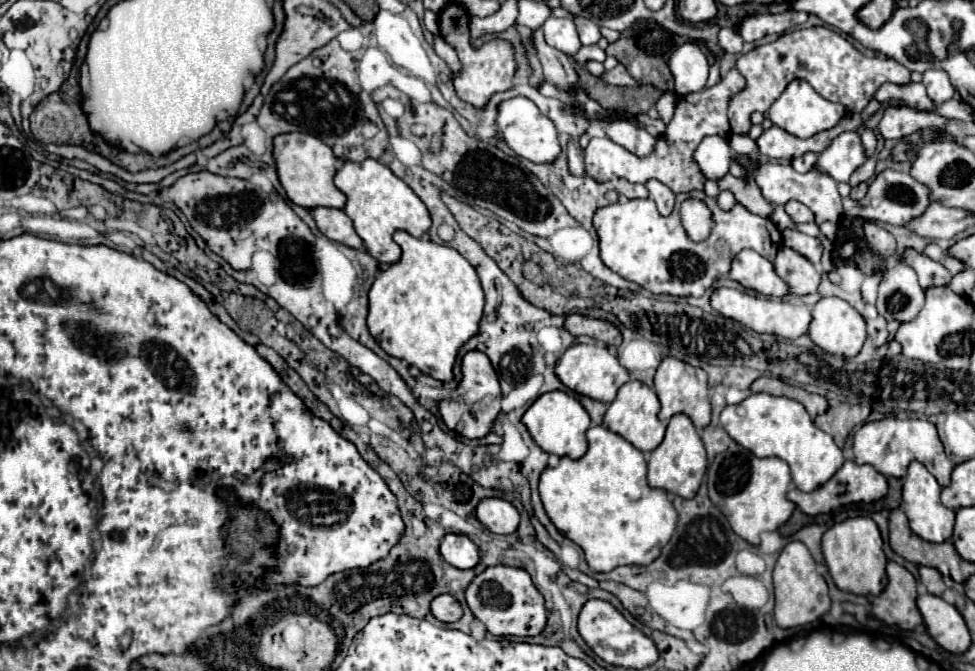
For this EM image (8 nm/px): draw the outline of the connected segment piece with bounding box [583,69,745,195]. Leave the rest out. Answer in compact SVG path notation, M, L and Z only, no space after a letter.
M731 69L727 73L727 77L723 77L717 85L679 97L675 103L675 117L667 125L667 131L657 139L657 149L645 159L639 159L633 153L629 153L627 149L621 149L621 145L613 143L609 137L591 139L583 153L587 177L595 179L597 183L607 183L613 179L627 179L629 183L643 183L643 185L649 179L657 179L663 185L667 185L675 195L703 189L707 179L701 173L701 169L697 167L693 153L703 137L729 135L727 103L729 103L729 97L739 93L743 87L745 87L745 79L741 77L741 73L737 69Z

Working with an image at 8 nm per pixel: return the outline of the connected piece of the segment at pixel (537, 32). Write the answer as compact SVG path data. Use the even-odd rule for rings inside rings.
M537 27L531 31L531 43L537 51L537 57L543 65L545 79L559 87L561 91L567 91L571 85L577 85L577 73L573 69L573 63L569 55L561 53L559 49L553 49L551 45L545 43L543 39L543 29Z

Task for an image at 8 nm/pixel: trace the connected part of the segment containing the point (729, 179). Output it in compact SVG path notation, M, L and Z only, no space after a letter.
M731 173L723 175L721 179L715 181L719 185L719 189L729 189L735 193L735 199L745 205L751 213L757 213L761 217L771 217L773 215L773 205L767 203L757 191L759 187L753 181L745 181L745 179L737 179Z

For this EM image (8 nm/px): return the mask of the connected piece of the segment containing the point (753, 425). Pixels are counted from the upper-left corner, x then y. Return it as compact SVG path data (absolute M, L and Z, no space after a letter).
M769 393L749 395L739 405L729 405L721 411L721 425L733 441L749 449L757 457L779 457L789 463L791 477L797 489L813 491L823 485L845 463L841 449L821 429L817 429L799 401L773 397Z

